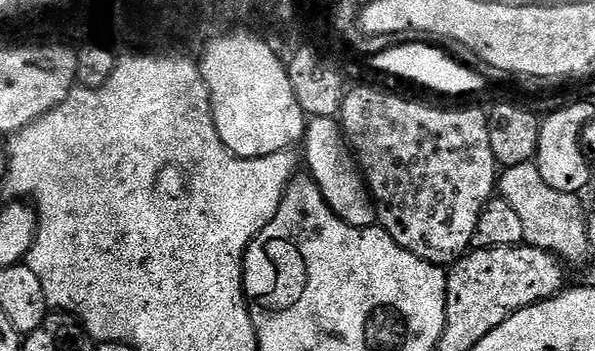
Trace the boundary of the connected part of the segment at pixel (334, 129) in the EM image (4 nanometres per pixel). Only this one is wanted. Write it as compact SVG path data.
M309 117L302 149L304 149L304 158L308 161L307 173L318 184L326 204L330 204L332 211L351 226L373 225L377 221L374 199L364 184L364 176L356 164L339 121L336 118Z

